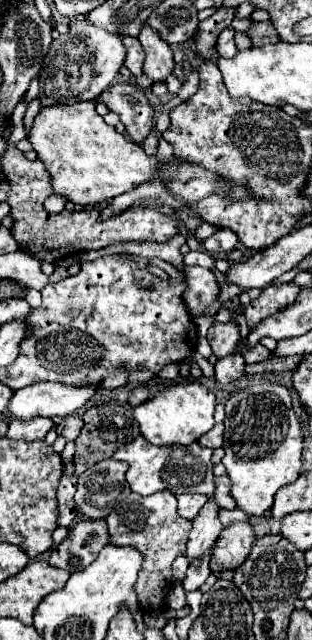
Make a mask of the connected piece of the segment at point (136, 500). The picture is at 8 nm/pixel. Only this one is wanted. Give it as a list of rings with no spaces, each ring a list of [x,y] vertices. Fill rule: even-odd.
[[[157,491],[155,495],[149,495],[149,497],[131,493],[119,509],[115,509],[115,511],[111,511],[111,515],[107,515],[107,527],[109,527],[113,545],[133,545],[145,557],[143,567],[139,571],[139,579],[135,583],[139,605],[145,611],[163,609],[165,597],[173,585],[171,563],[175,561],[177,555],[185,553],[185,543],[187,543],[189,531],[191,531],[191,521],[183,519],[177,513],[175,495],[169,491]]]

